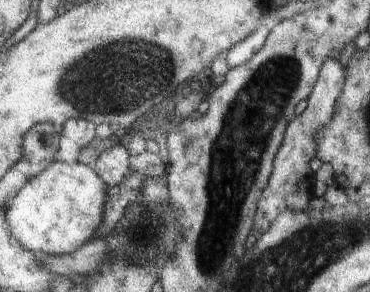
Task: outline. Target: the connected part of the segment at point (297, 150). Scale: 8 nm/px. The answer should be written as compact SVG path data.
M327 59L307 98L306 109L300 115L296 115L286 127L281 147L273 160L273 169L268 184L262 191L255 216L252 218L253 226L249 232L251 238L265 233L278 218L279 213L284 211L301 213L309 208L309 202L313 197L314 173L310 169L310 160L315 157L315 136L319 129L333 121L335 106L344 88L344 83L345 73L342 65L337 60Z

